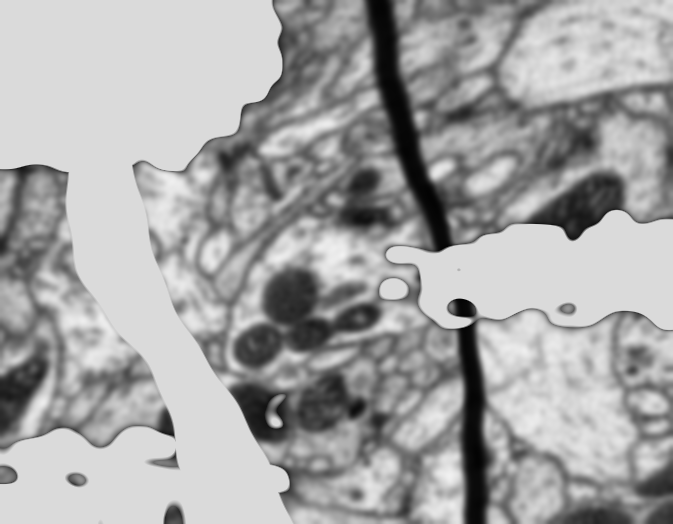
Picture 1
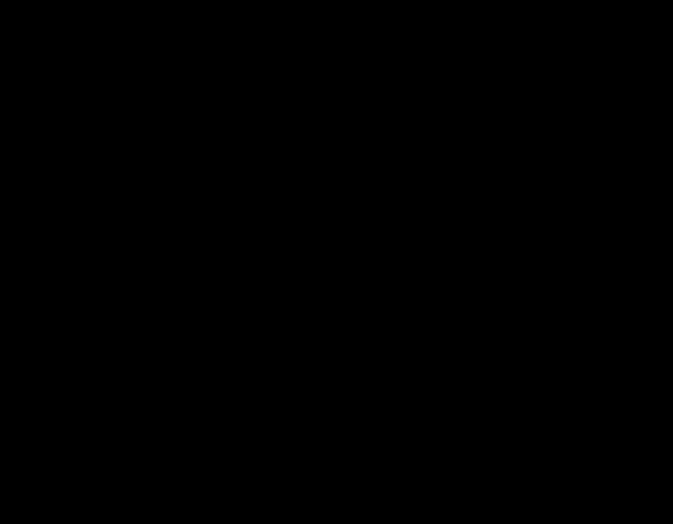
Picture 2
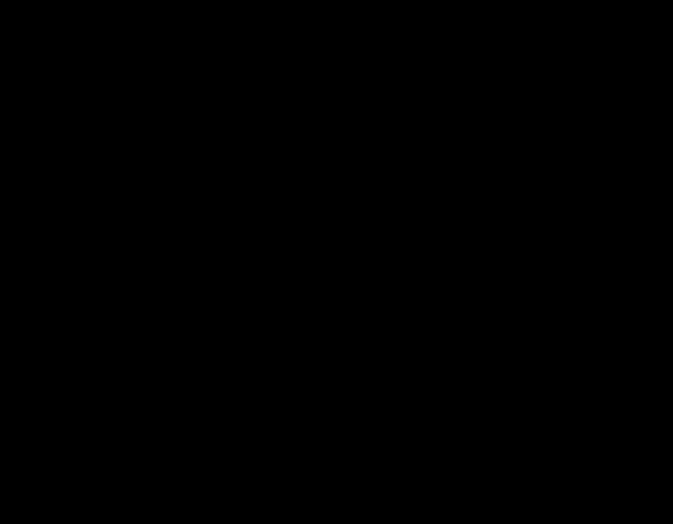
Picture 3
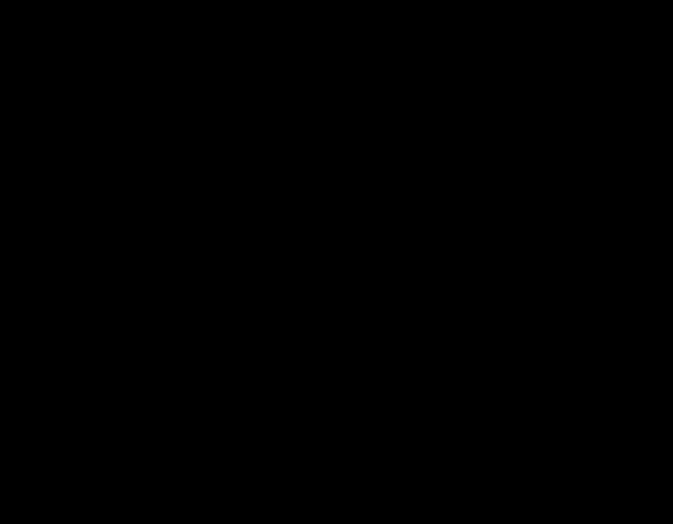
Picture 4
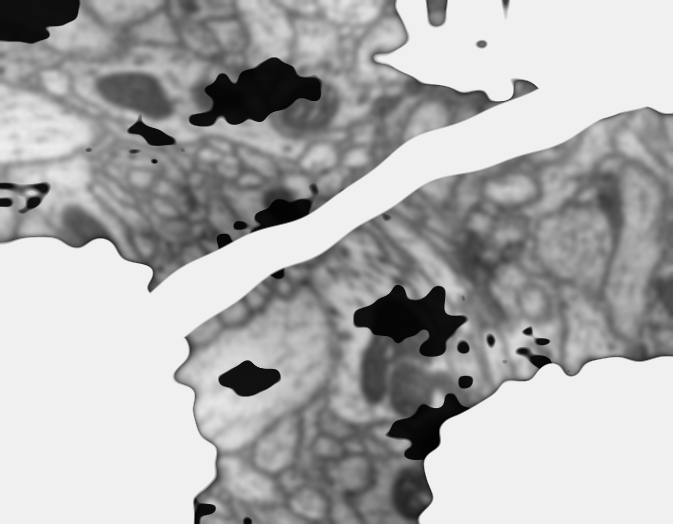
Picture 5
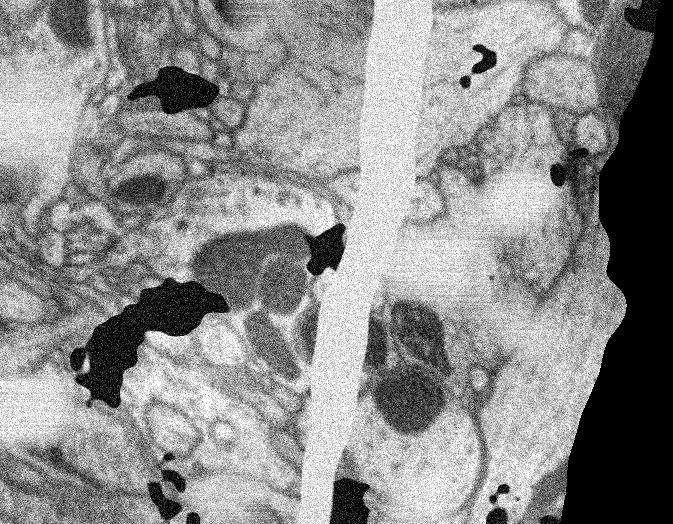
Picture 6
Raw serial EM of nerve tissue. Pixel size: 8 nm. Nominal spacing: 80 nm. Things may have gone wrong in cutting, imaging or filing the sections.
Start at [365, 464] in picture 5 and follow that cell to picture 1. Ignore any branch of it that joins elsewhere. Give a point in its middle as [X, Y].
[392, 387]

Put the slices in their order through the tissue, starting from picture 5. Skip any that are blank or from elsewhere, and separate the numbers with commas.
5, 6, 1

